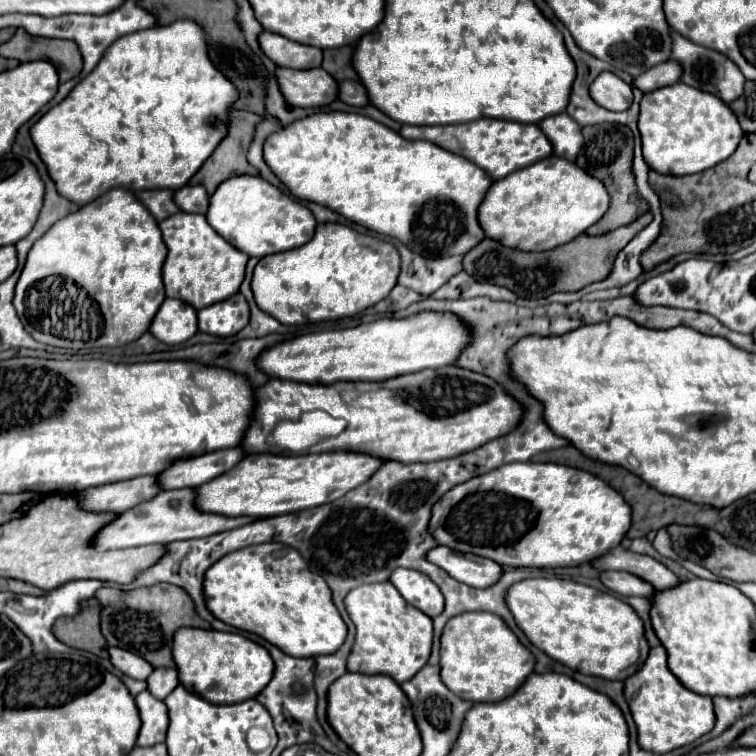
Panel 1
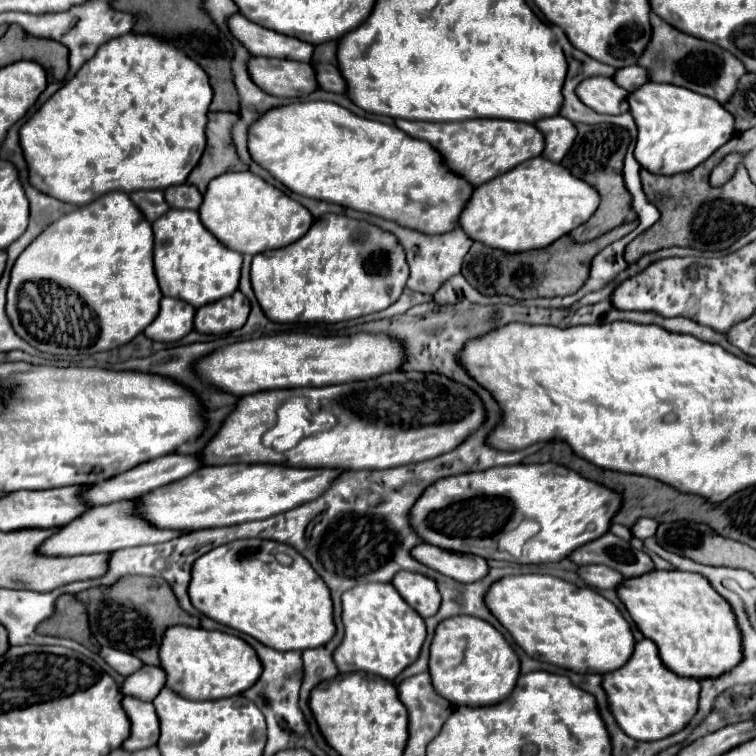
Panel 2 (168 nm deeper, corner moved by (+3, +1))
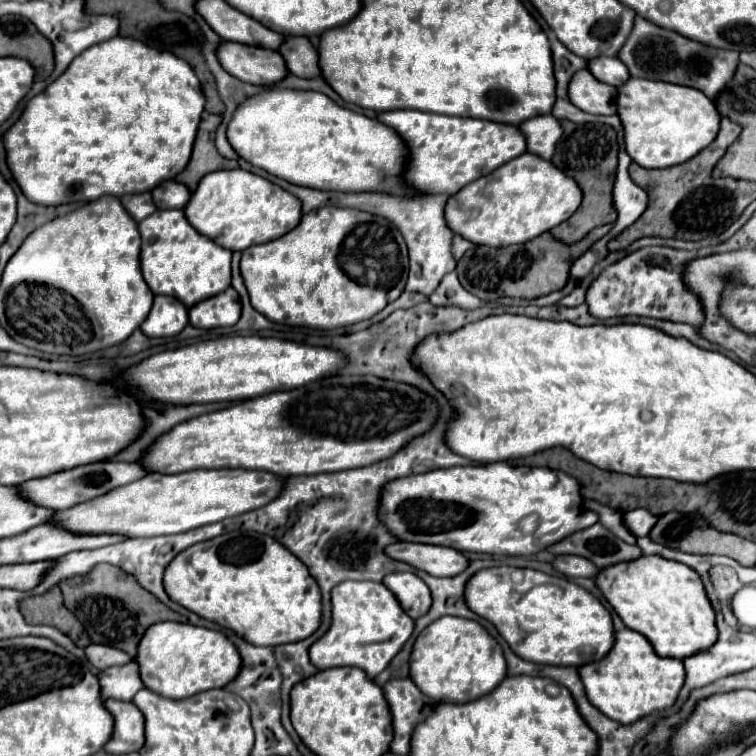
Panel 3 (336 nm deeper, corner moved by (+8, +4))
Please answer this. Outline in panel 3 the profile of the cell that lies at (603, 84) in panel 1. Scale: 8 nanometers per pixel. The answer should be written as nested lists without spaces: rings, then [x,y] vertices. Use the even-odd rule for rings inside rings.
[[[580,69],[570,81],[568,87],[570,101],[592,115],[614,115],[616,113],[616,87],[600,83],[588,73],[588,69]]]

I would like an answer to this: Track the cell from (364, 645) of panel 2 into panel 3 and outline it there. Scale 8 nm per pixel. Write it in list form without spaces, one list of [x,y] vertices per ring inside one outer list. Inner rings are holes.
[[[342,581],[332,589],[332,623],[330,629],[312,643],[308,655],[318,669],[358,667],[370,679],[386,669],[392,657],[412,635],[414,621],[400,609],[400,603],[382,583]]]

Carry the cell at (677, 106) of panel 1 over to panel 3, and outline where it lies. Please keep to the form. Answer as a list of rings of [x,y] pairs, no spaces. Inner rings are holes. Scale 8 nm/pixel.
[[[630,77],[618,87],[616,107],[624,125],[626,153],[646,169],[664,169],[688,161],[708,147],[720,129],[716,105],[698,89],[684,85]]]

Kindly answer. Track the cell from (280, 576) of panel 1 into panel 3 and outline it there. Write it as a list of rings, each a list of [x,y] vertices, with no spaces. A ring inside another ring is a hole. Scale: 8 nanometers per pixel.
[[[230,531],[180,551],[164,571],[164,591],[174,603],[186,607],[202,619],[232,629],[236,635],[240,635],[252,645],[274,647],[300,641],[312,635],[320,625],[322,605],[316,581],[312,581],[306,565],[296,555],[292,555],[274,537],[264,533]]]

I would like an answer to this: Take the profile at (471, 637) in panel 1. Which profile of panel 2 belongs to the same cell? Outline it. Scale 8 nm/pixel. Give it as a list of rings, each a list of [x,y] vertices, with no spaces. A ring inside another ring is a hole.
[[[455,616],[437,626],[431,644],[429,674],[437,692],[453,700],[453,704],[489,706],[505,700],[517,686],[519,670],[515,650],[489,622],[473,616]]]

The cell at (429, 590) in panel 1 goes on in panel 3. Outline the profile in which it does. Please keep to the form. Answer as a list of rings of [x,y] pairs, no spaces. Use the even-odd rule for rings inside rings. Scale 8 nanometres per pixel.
[[[390,573],[382,581],[398,599],[400,607],[406,611],[408,617],[418,619],[428,613],[432,605],[430,589],[424,581],[412,573]]]

